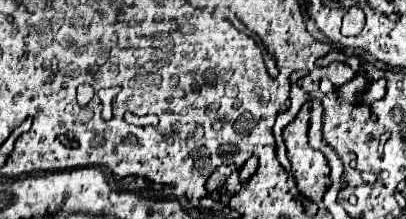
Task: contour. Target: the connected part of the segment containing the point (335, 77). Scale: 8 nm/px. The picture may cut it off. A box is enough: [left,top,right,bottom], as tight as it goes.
[326,62,356,90]

